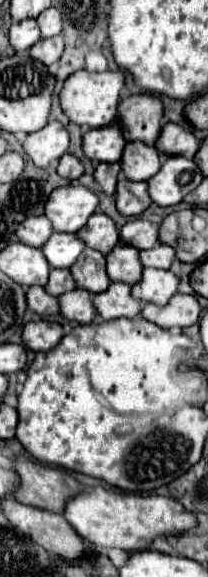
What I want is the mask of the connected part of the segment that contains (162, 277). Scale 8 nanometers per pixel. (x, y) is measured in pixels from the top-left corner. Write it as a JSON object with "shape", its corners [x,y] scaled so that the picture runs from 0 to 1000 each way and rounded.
{"shape":[[[692,464],[683,485],[635,496],[635,513],[683,523],[788,530],[846,510],[846,499],[856,499],[856,482],[817,468]]]}

